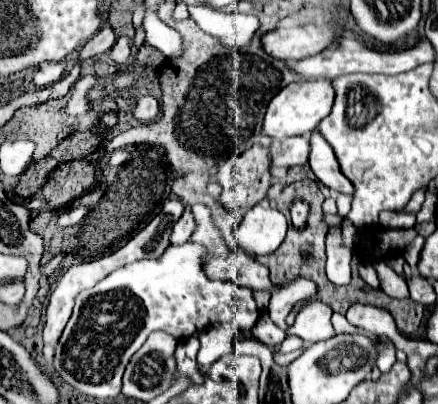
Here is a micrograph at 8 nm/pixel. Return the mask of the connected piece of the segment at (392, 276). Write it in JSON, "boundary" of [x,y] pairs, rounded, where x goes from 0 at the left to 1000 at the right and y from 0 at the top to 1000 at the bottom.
{"boundary":[[[877,644],[854,649],[863,678],[868,678],[868,713],[877,723],[886,723],[886,733],[900,738],[936,738],[936,718],[932,718],[932,698],[922,683],[904,678]]]}

